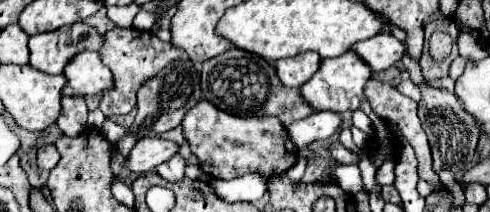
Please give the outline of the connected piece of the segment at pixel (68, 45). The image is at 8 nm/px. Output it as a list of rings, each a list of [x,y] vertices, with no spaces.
[[[78,21],[78,23],[70,25],[68,29],[64,29],[62,37],[58,33],[60,31],[48,31],[48,33],[40,33],[40,35],[30,37],[28,49],[30,49],[30,65],[32,67],[36,67],[44,73],[56,75],[56,73],[64,71],[64,67],[72,61],[74,55],[78,55],[82,51],[100,51],[104,45],[104,37],[98,33],[98,29],[84,23],[84,21]]]

